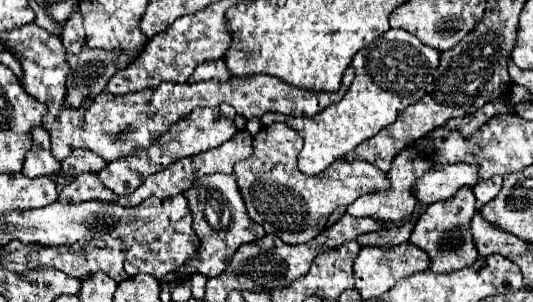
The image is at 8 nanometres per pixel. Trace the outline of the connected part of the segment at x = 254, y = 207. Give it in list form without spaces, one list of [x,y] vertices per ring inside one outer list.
[[[273,123],[269,127],[261,127],[255,135],[253,155],[235,165],[235,179],[249,217],[267,233],[277,235],[289,245],[307,243],[317,237],[337,207],[349,205],[361,195],[387,189],[387,175],[367,161],[349,163],[342,158],[333,163],[334,167],[339,167],[337,175],[333,173],[333,165],[319,177],[303,175],[297,169],[297,155],[303,144],[303,137],[297,135],[287,123]]]

